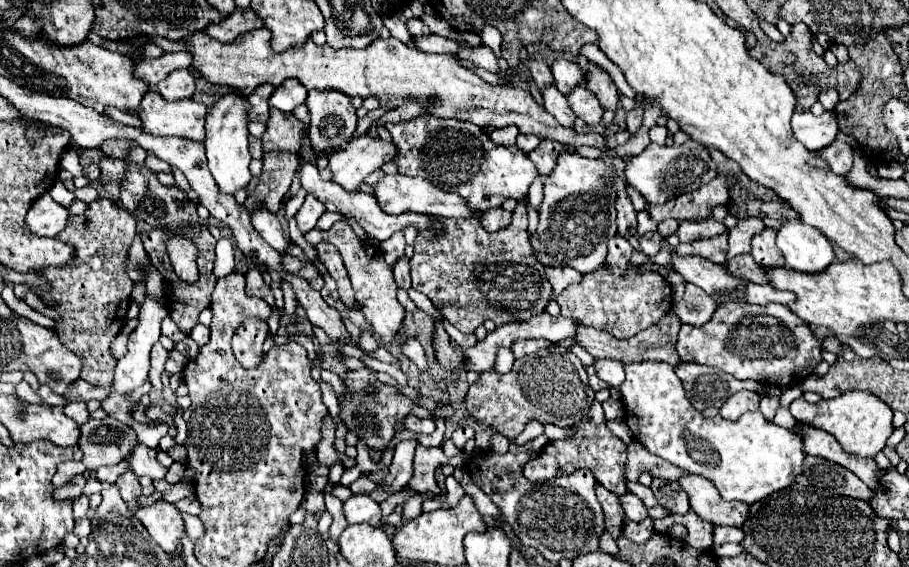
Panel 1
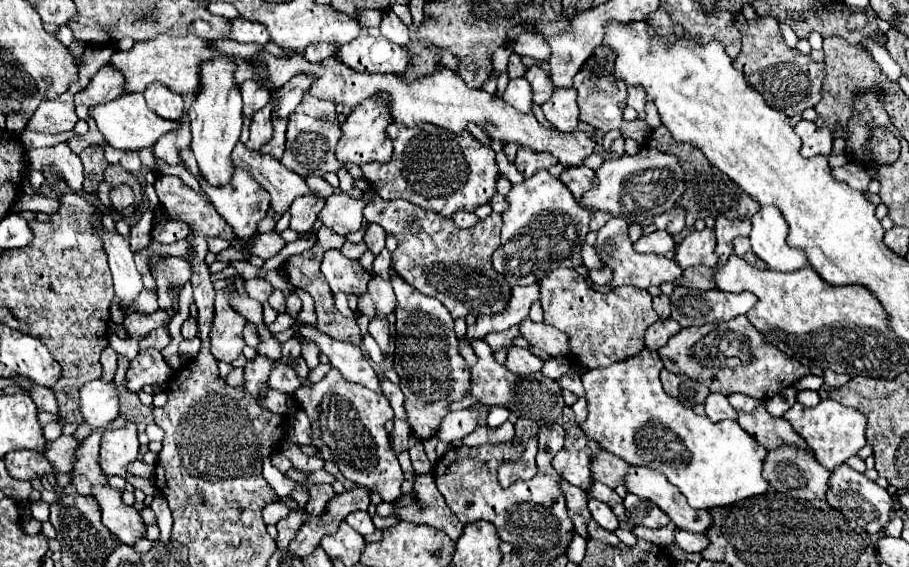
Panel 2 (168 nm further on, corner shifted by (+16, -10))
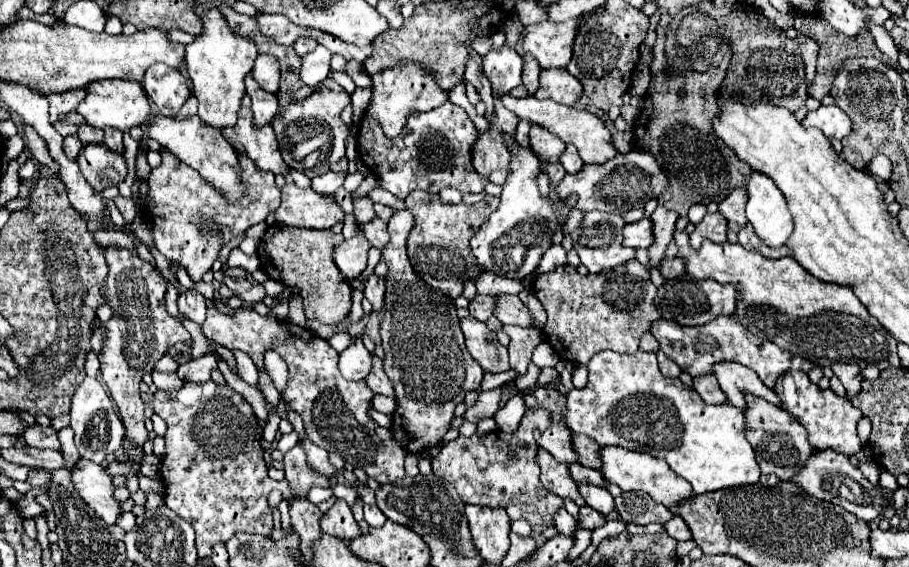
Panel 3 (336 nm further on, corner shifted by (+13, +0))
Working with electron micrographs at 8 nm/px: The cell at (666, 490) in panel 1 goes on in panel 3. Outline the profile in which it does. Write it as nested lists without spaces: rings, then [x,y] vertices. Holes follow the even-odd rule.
[[[643,491],[621,493],[619,497],[615,497],[615,509],[621,515],[623,523],[637,523],[637,525],[665,523],[673,517],[673,513],[667,507],[653,501]]]

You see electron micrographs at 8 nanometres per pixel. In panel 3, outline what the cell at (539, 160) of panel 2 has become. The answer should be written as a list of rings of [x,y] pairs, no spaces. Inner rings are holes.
[[[531,127],[529,143],[531,149],[545,161],[557,161],[565,149],[565,143],[557,135],[551,135],[551,131],[547,131],[545,127]]]

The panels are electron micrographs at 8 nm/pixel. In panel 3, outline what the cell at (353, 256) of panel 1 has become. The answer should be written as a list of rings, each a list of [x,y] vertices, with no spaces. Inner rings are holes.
[[[357,231],[355,237],[345,239],[341,245],[335,247],[333,259],[339,267],[339,271],[343,273],[343,277],[355,277],[365,271],[369,249],[371,249],[371,245],[367,243],[363,231]]]

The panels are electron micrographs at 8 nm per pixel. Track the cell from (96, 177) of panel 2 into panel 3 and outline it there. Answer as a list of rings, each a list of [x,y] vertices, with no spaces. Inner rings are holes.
[[[83,123],[83,127],[79,127],[77,137],[81,139],[83,145],[87,145],[87,143],[103,143],[103,131],[99,131],[97,127],[91,127],[87,123]]]

